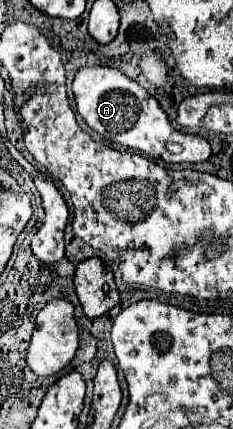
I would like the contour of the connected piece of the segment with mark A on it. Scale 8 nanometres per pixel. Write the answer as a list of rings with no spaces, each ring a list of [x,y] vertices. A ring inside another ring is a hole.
[[[84,66],[76,74],[72,90],[76,96],[78,114],[110,144],[120,144],[166,164],[202,164],[212,156],[212,148],[202,136],[174,130],[160,104],[138,82],[126,78],[120,70],[108,66]]]

